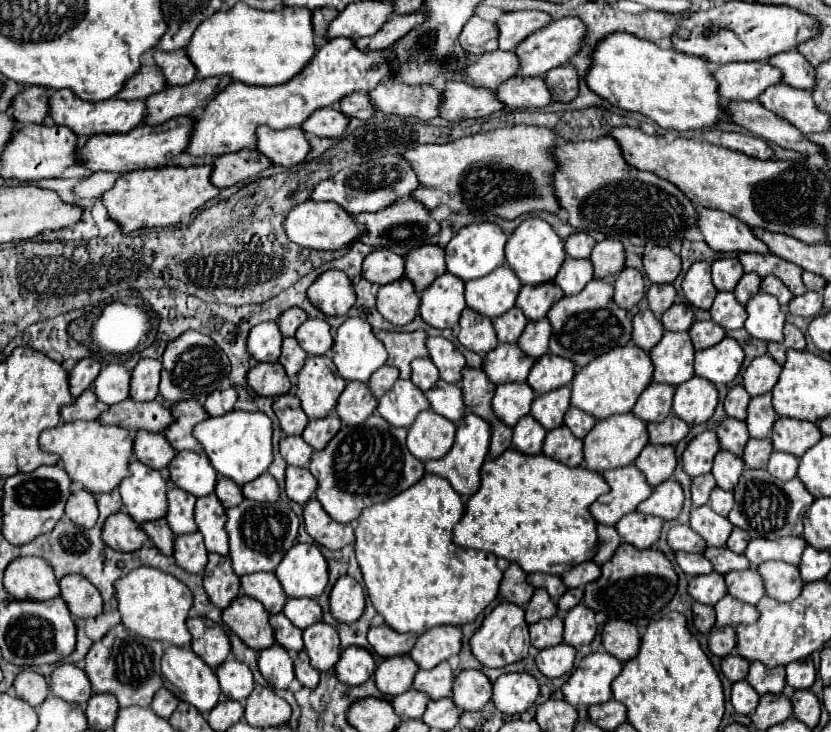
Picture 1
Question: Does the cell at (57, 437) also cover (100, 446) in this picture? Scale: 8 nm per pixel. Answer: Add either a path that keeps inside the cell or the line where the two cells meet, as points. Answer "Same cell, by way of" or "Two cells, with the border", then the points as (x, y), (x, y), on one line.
Same cell, by way of (79, 443)

